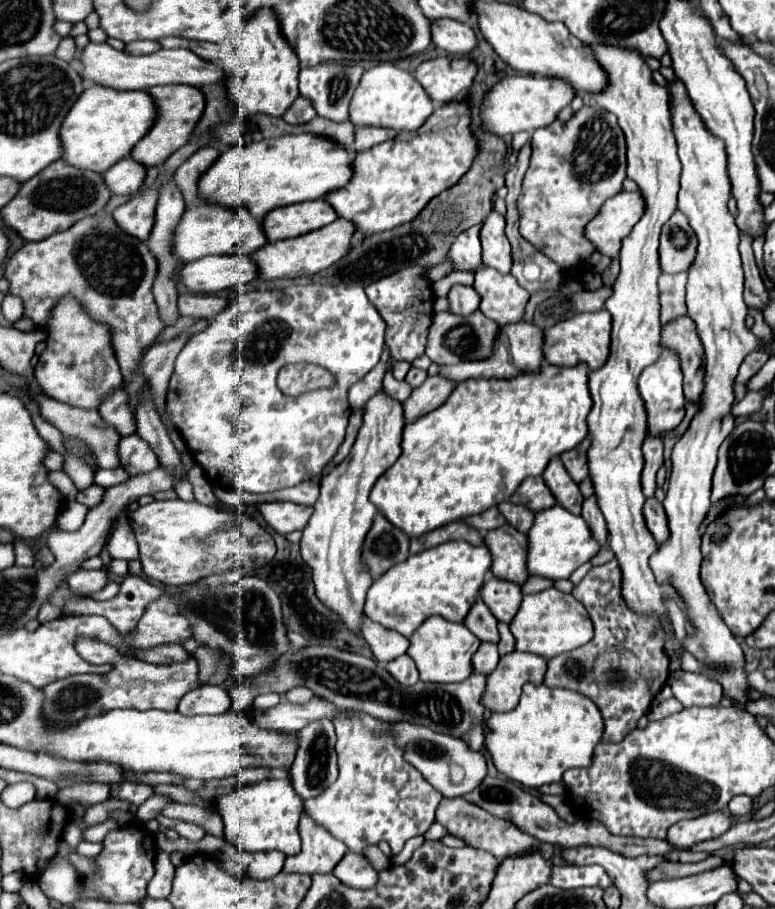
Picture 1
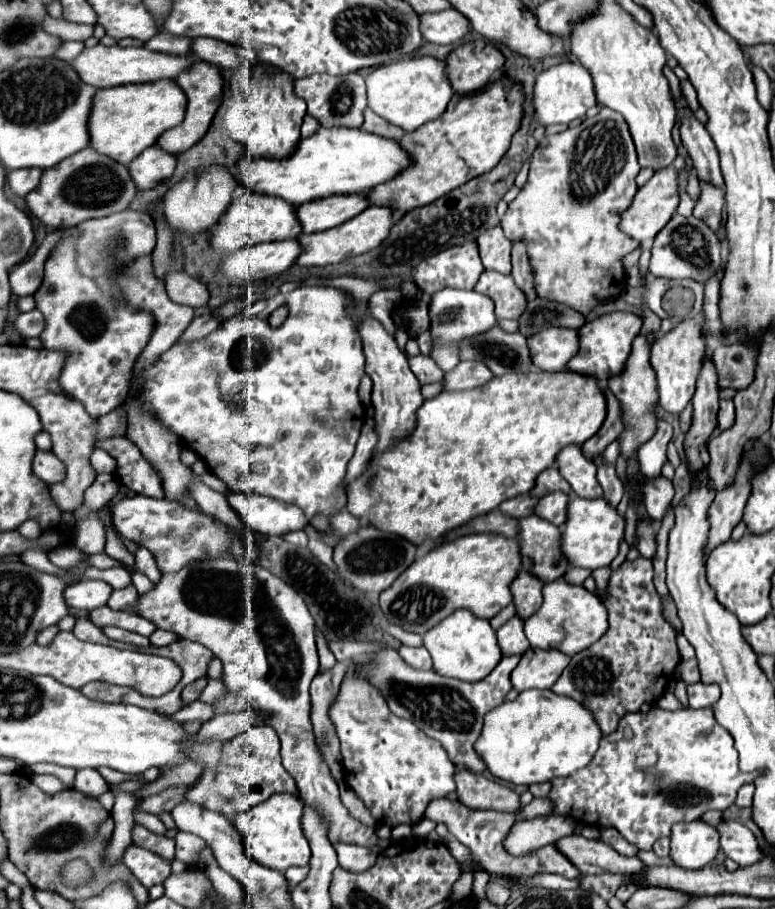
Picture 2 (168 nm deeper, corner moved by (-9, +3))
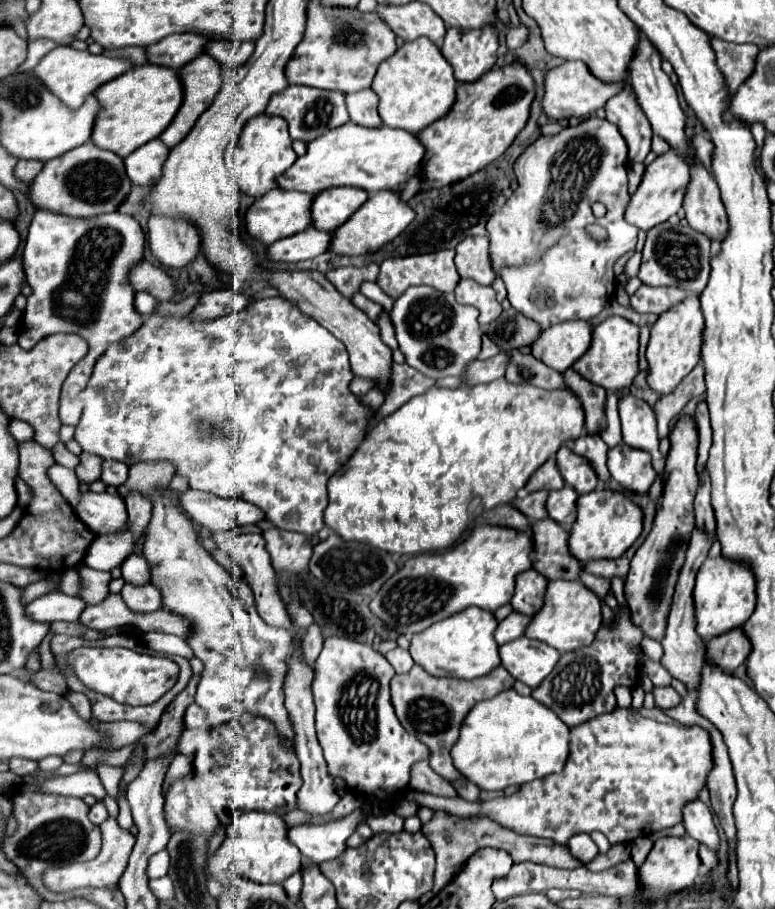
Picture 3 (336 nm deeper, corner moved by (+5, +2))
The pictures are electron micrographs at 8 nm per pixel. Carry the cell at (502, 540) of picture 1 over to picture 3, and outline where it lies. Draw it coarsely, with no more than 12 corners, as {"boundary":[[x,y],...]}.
{"boundary":[[532,522],[532,568],[548,580],[578,578],[568,530]]}

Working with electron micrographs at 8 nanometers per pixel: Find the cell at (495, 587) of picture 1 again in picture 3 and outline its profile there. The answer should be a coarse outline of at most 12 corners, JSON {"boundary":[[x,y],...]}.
{"boundary":[[532,568],[516,576],[514,612],[532,616],[548,580]]}

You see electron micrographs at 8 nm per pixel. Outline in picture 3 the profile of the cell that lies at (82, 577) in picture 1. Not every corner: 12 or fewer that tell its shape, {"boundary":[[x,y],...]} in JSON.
{"boundary":[[54,590],[30,602],[38,622],[72,622],[86,604]]}

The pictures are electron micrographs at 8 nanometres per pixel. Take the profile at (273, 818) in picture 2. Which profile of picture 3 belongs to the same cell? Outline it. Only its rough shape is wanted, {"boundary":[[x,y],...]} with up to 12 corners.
{"boundary":[[242,812],[208,864],[238,874],[282,884],[300,868],[288,824]]}

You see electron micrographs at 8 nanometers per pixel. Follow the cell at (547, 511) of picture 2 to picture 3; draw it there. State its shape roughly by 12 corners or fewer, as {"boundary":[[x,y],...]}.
{"boundary":[[564,486],[548,492],[548,516],[570,528],[578,494]]}

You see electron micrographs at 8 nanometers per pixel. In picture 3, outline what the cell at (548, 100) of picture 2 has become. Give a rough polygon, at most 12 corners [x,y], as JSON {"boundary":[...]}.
{"boundary":[[584,62],[544,74],[548,118],[588,116],[622,90]]}

